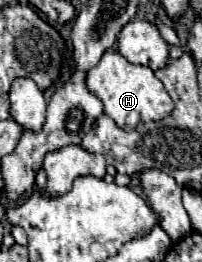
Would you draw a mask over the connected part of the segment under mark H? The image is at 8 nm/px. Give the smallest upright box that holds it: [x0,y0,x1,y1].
[86,49,174,129]

